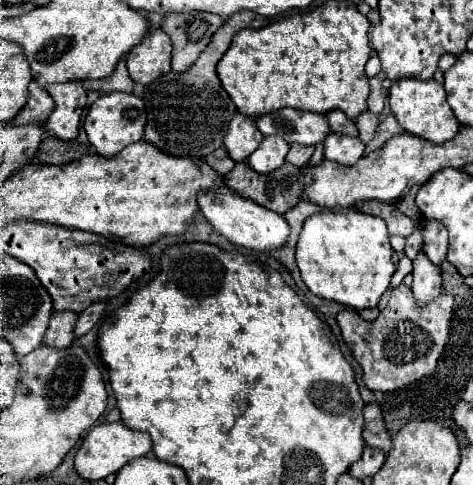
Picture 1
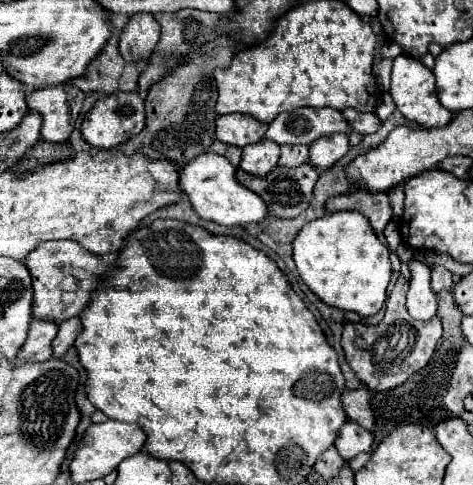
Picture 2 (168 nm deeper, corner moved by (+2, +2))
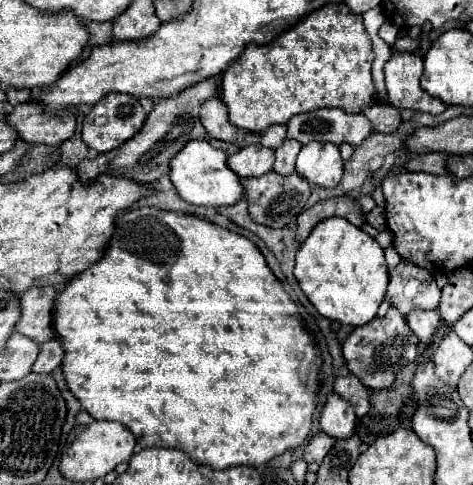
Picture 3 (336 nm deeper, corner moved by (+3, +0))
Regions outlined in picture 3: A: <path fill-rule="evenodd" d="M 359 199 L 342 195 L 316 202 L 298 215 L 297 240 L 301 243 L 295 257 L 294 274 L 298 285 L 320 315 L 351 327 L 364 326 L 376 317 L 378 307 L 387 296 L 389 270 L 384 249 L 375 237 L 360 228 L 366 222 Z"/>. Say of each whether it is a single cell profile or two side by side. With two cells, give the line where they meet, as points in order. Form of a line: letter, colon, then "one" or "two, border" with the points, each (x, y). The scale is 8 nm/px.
A: two, border (359, 227), (337, 215), (327, 217), (320, 221), (300, 242)

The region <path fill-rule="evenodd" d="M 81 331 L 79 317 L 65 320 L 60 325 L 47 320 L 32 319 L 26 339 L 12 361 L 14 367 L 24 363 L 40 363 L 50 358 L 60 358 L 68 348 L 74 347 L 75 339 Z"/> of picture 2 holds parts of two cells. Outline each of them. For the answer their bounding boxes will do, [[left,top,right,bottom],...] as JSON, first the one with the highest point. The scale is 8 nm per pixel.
[[52,317,81,358],[12,319,59,367]]

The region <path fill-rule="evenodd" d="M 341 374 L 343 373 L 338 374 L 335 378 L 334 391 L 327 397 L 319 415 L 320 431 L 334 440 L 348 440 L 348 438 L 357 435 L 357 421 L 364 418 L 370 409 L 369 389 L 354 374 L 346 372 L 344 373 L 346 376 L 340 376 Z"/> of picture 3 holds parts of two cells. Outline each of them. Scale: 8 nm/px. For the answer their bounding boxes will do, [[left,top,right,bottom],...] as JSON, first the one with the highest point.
[[333,372,370,420],[319,393,357,440]]

